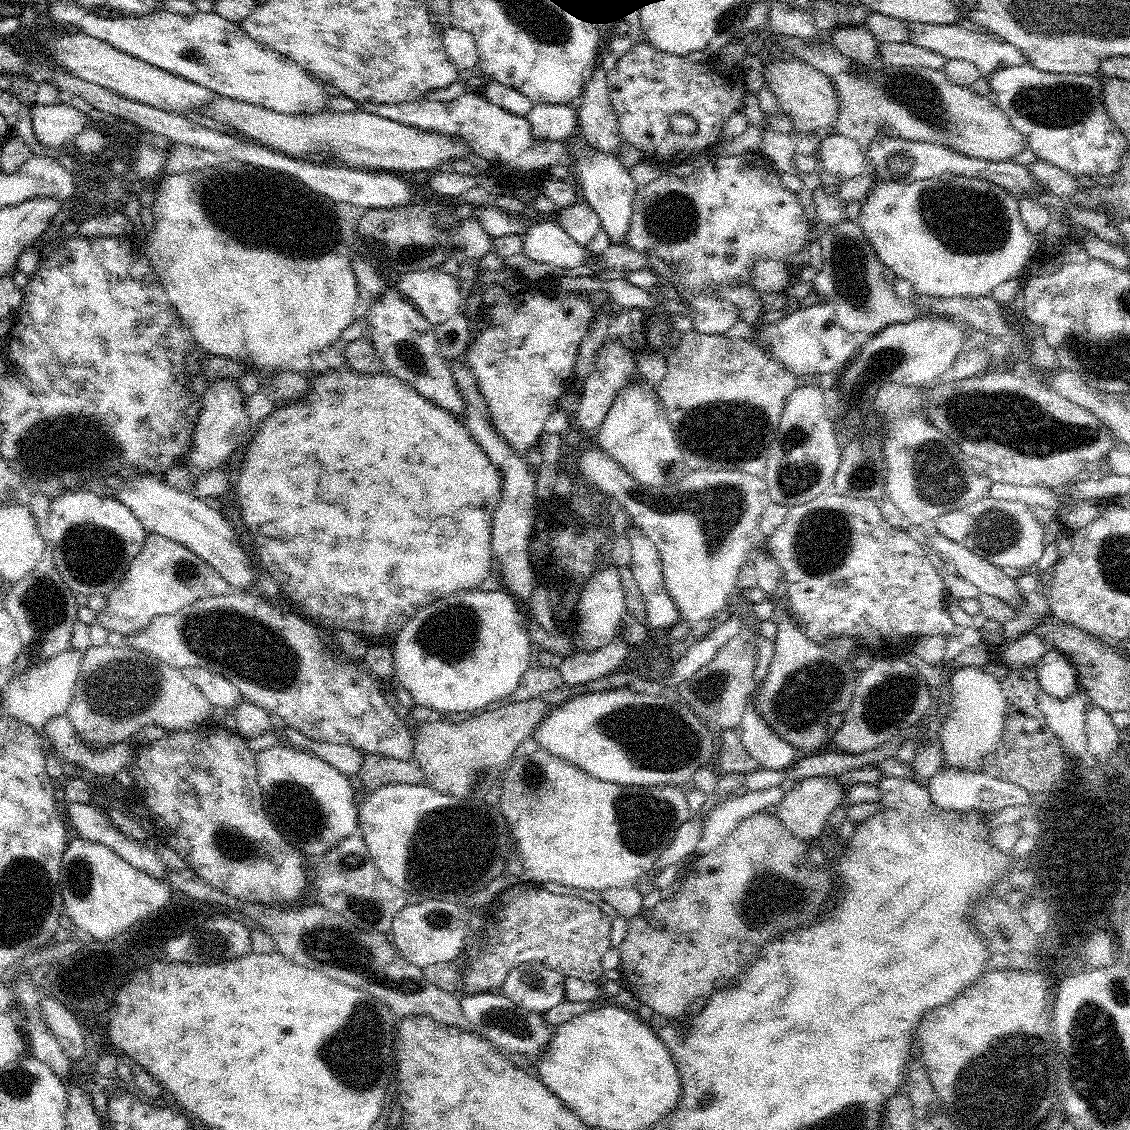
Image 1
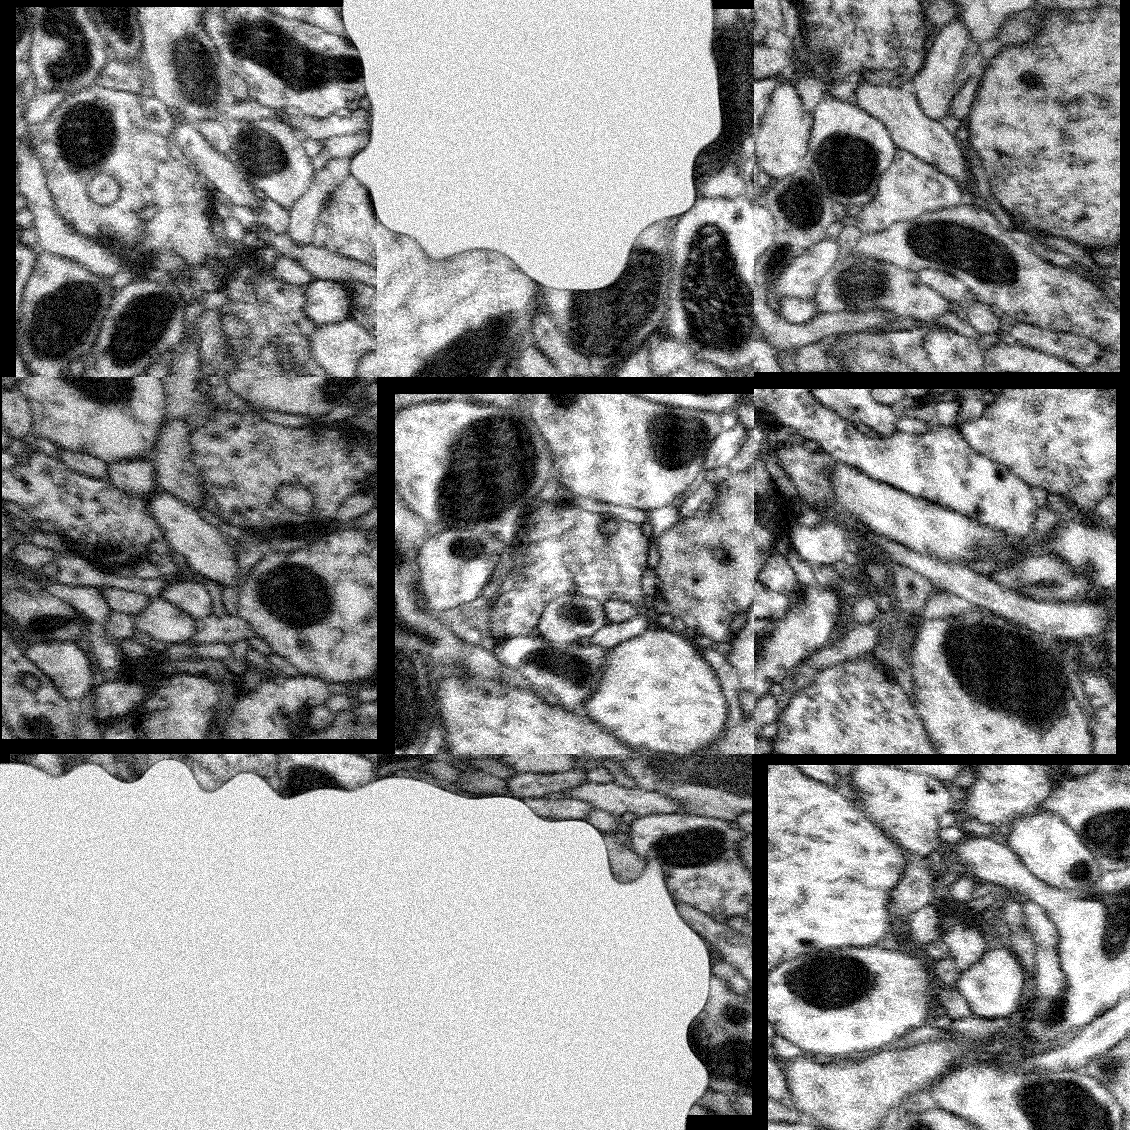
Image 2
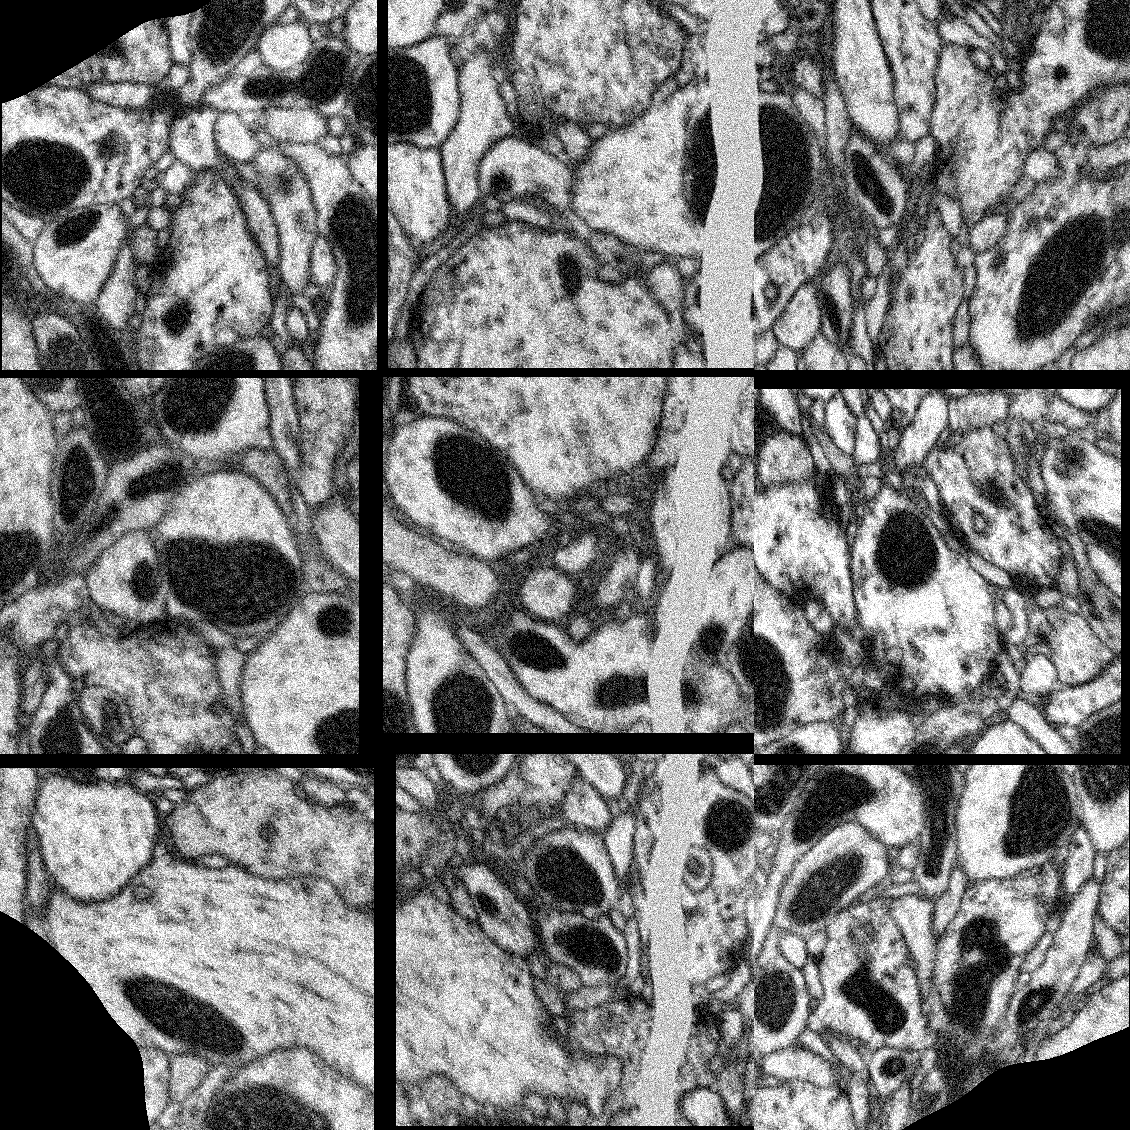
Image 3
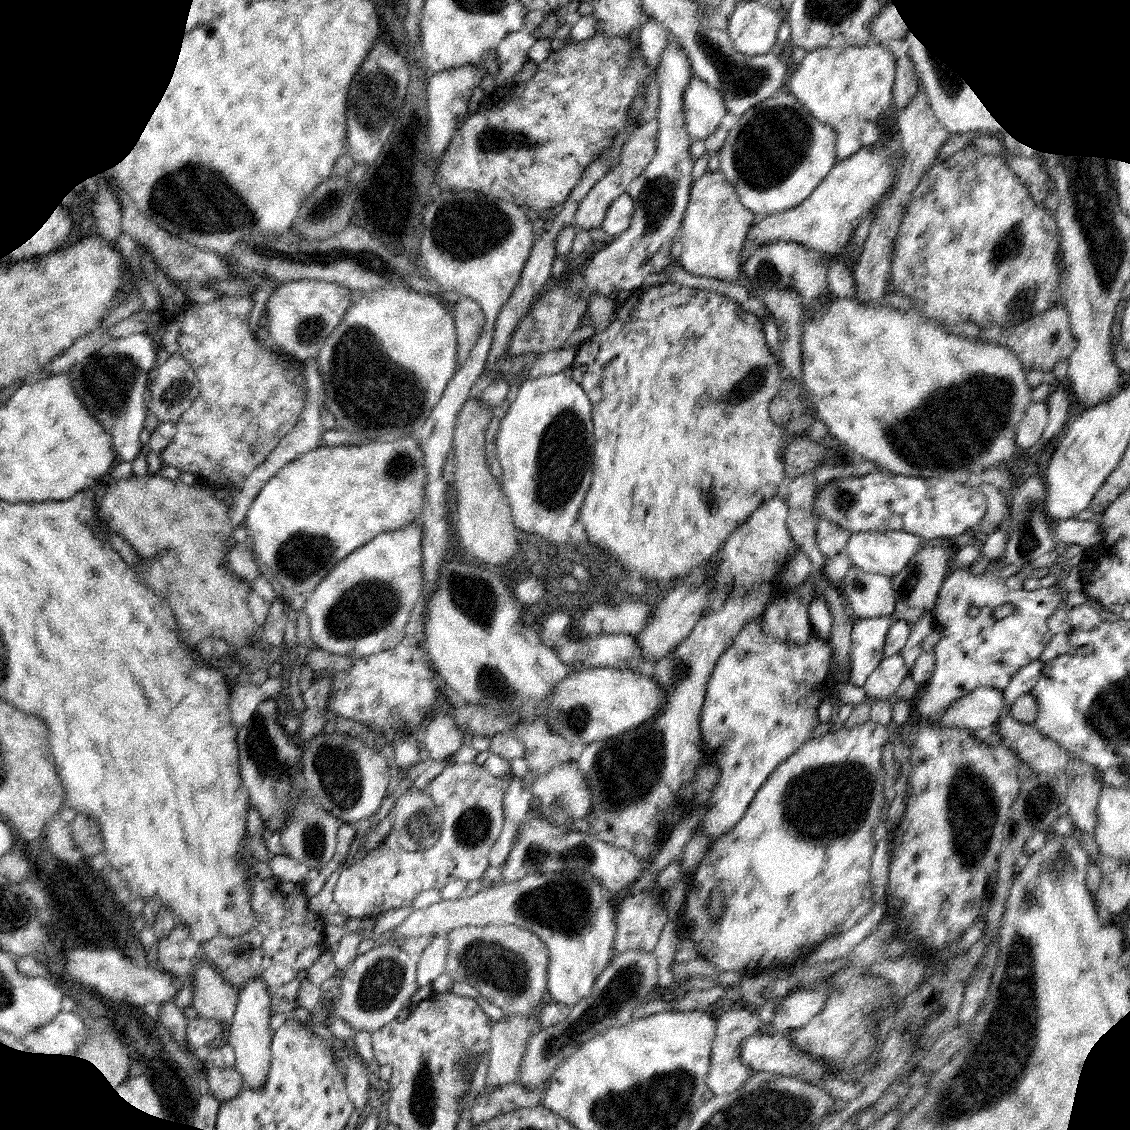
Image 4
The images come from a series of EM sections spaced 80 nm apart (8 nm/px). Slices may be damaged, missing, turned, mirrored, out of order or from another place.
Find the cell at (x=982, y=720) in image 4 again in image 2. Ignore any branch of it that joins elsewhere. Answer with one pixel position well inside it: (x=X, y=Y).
(x=207, y=552)

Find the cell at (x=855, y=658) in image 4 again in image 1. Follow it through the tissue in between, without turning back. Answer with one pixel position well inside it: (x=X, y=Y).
(x=547, y=244)

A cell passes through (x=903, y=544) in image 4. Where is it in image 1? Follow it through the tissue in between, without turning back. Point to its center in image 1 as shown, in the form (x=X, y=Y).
(x=438, y=295)

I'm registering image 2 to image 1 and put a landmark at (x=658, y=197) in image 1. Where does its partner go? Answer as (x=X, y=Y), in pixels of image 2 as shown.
(x=271, y=569)

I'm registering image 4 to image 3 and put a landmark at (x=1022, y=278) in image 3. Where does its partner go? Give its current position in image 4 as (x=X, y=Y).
(x=1103, y=679)

